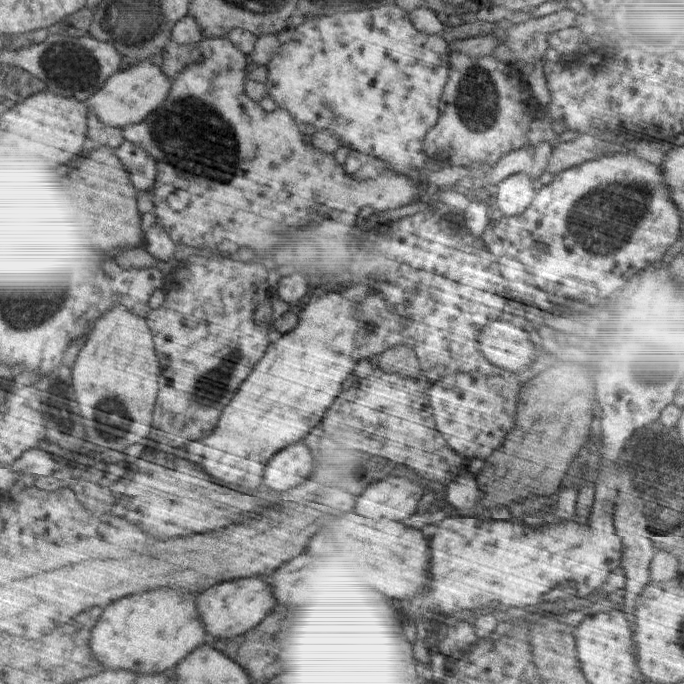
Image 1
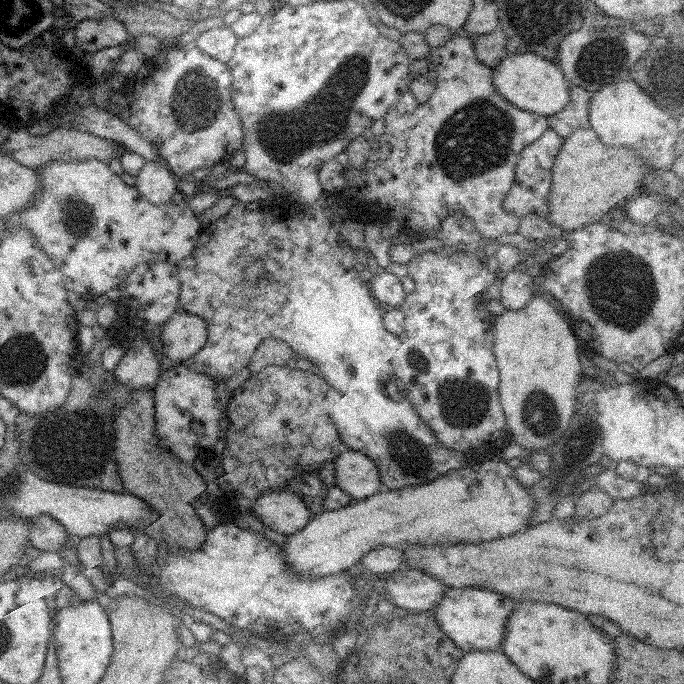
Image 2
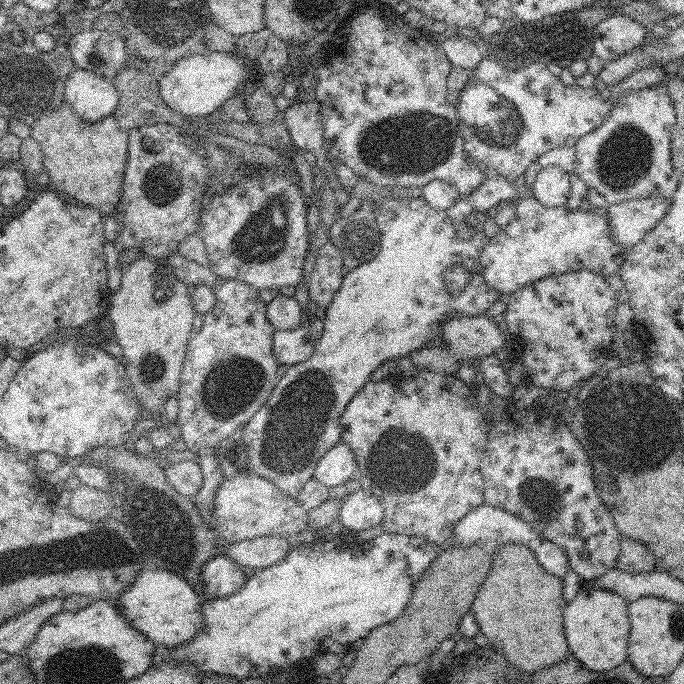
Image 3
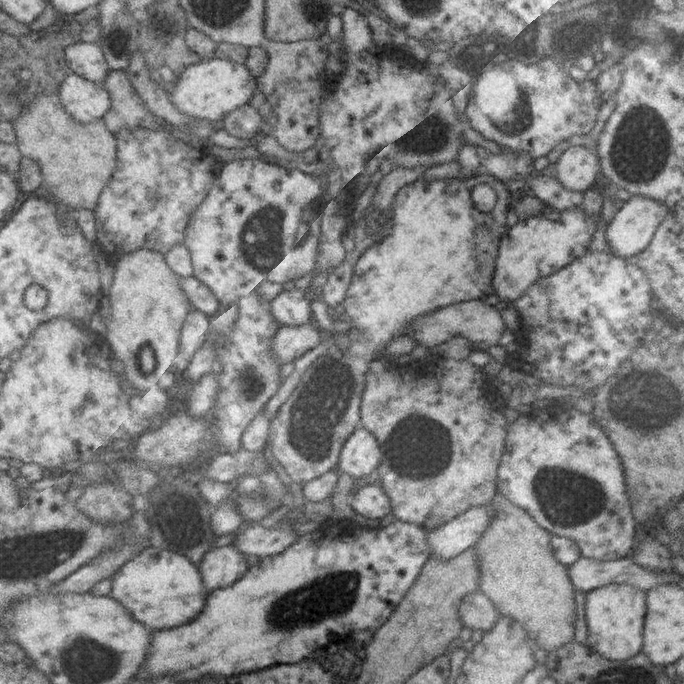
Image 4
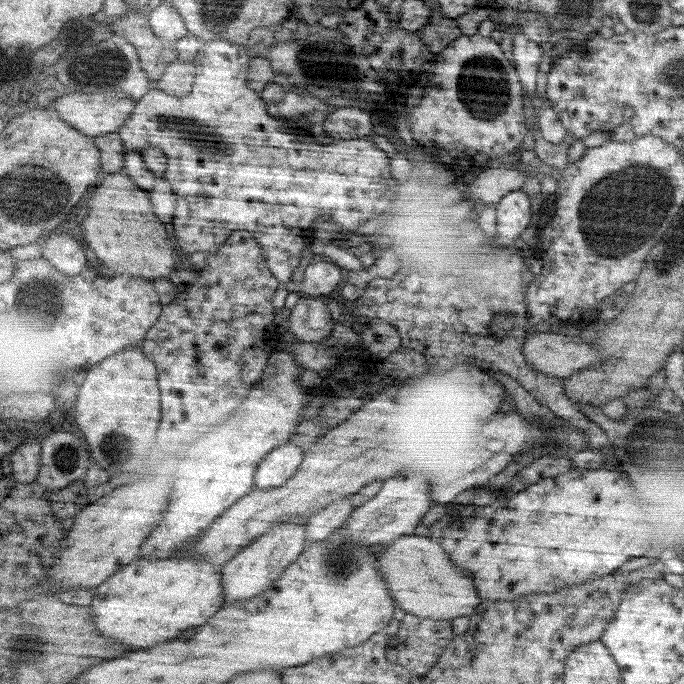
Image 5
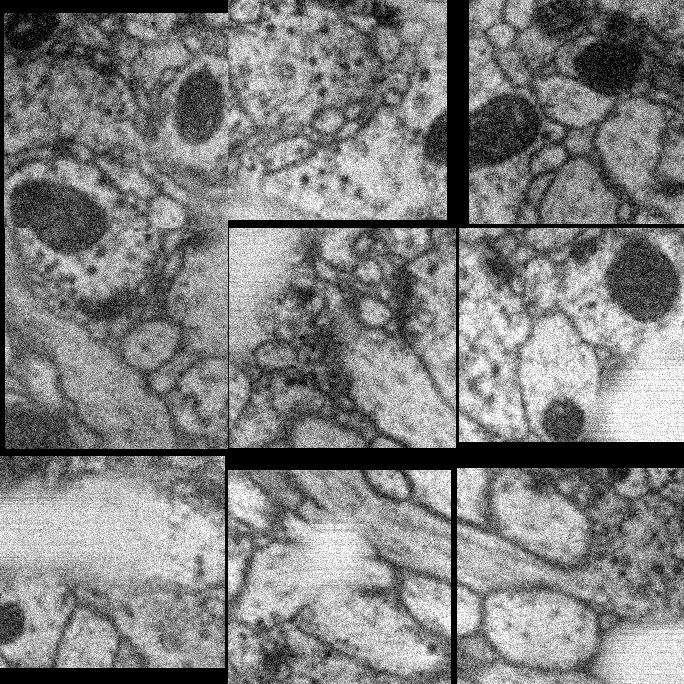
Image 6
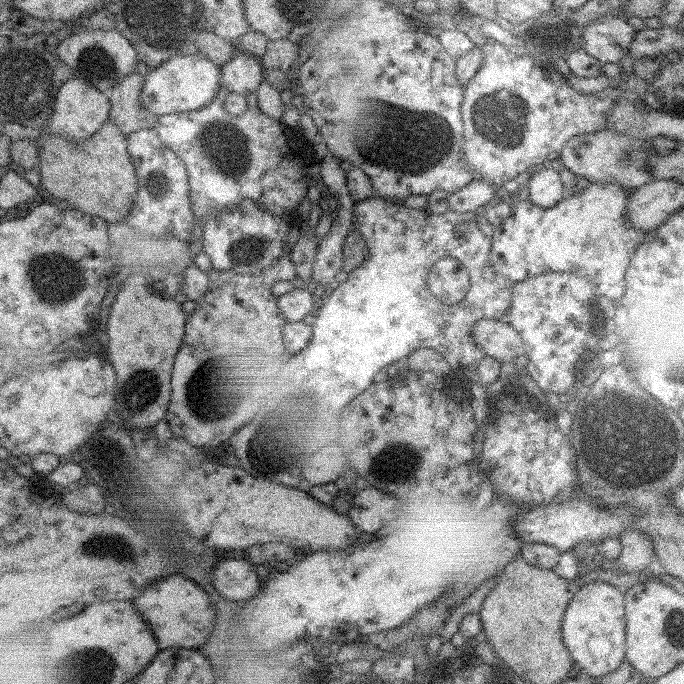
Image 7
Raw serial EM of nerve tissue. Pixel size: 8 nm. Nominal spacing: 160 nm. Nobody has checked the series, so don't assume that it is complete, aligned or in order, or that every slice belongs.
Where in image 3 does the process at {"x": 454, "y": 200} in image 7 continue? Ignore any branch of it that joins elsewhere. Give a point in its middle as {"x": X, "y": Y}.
{"x": 496, "y": 189}

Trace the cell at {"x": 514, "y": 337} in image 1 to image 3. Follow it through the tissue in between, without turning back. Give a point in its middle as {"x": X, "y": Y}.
{"x": 470, "y": 339}

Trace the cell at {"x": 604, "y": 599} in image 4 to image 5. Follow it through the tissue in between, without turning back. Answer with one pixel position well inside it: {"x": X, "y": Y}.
{"x": 595, "y": 680}

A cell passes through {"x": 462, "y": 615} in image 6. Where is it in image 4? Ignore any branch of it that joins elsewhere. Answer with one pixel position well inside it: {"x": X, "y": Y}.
{"x": 164, "y": 589}

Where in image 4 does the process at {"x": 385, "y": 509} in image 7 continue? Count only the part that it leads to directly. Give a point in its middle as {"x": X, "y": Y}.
{"x": 373, "y": 502}

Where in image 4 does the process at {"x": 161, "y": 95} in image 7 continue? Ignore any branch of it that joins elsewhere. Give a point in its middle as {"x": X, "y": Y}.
{"x": 207, "y": 91}

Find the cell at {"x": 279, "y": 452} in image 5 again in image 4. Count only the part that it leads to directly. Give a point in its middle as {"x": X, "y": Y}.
{"x": 361, "y": 457}

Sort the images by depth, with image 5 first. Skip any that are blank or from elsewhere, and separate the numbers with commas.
5, 6, 1, 2, 7, 3, 4

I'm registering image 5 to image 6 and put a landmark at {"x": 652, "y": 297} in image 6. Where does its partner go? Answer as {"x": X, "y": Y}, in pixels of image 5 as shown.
{"x": 34, "y": 312}

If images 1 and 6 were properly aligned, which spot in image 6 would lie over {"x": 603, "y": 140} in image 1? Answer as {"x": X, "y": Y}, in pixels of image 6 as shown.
{"x": 68, "y": 153}

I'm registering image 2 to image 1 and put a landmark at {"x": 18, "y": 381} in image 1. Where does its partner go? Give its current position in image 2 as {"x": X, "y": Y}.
{"x": 639, "y": 389}

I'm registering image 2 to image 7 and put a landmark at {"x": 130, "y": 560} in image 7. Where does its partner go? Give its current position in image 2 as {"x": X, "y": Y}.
{"x": 543, "y": 567}

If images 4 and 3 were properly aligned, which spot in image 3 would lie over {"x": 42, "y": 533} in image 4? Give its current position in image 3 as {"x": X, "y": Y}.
{"x": 28, "y": 545}

